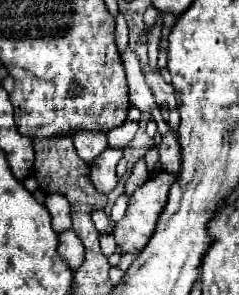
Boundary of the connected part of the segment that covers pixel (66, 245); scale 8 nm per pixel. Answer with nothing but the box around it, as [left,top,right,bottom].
[58,230,84,270]

